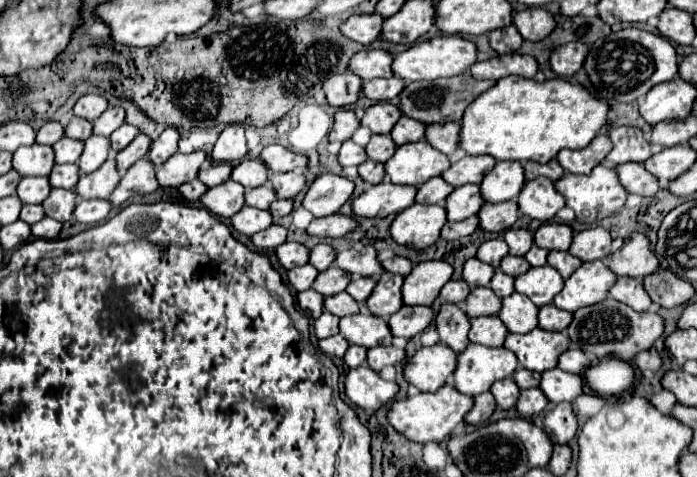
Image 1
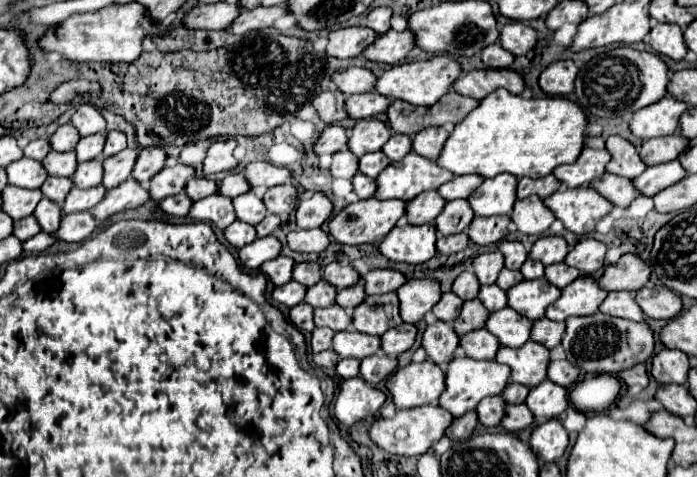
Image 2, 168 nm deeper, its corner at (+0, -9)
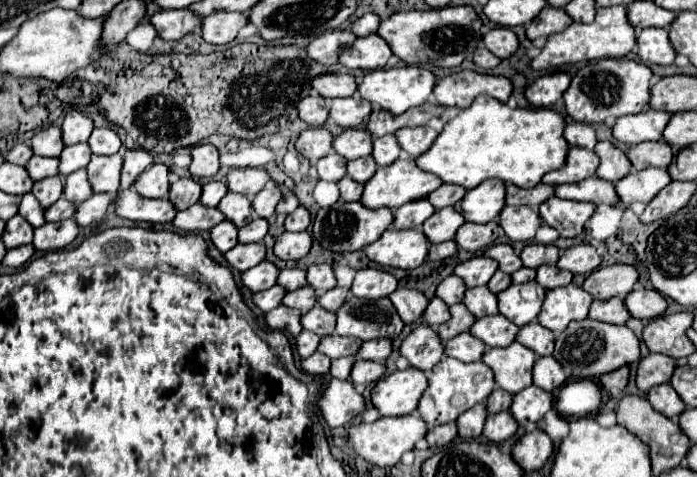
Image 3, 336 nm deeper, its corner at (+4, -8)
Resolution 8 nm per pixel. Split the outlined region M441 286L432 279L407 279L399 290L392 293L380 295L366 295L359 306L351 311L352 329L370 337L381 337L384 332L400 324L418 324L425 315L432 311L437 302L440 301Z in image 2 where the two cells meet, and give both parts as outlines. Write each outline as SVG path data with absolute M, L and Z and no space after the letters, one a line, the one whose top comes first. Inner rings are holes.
M407 279L396 291L403 323L418 324L440 301L441 286L432 279Z
M395 292L366 295L362 303L351 311L351 317L352 329L370 337L381 337L384 332L403 324Z

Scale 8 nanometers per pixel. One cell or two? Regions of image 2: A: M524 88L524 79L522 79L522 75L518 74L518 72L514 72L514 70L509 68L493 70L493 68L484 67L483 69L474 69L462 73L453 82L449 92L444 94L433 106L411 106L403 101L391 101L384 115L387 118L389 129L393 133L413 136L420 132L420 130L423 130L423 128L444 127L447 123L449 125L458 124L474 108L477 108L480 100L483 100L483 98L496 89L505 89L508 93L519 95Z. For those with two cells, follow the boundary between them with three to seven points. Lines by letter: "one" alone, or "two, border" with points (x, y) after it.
A: two, border (451, 88), (457, 93), (479, 100)

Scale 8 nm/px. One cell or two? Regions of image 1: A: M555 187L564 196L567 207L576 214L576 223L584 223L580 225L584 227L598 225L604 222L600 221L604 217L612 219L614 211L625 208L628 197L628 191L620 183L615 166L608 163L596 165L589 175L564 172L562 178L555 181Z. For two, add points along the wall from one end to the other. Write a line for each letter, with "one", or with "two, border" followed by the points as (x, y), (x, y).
A: one

